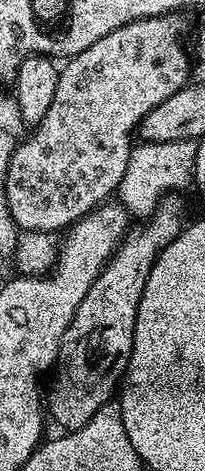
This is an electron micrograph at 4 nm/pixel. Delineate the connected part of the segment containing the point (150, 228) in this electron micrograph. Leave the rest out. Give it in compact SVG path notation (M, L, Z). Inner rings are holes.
M175 192L166 195L150 218L128 229L118 250L107 261L97 280L93 280L93 288L85 292L85 300L81 300L69 328L65 328L65 336L59 345L55 379L51 382L51 395L45 398L50 421L52 418L57 425L64 426L64 431L81 429L106 402L112 401L120 385L133 352L137 308L141 304L141 292L145 292L145 280L155 257L183 231L185 225L183 202L179 197Z

